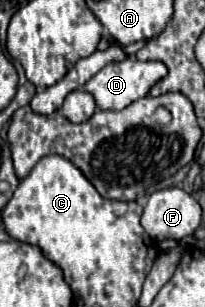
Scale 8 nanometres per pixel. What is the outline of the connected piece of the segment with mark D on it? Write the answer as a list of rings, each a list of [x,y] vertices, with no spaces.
[[[129,57],[121,63],[105,65],[97,75],[93,75],[85,83],[85,91],[89,91],[95,97],[99,109],[125,109],[133,101],[147,97],[149,89],[165,75],[167,75],[167,67],[161,61],[139,61],[135,57]]]

